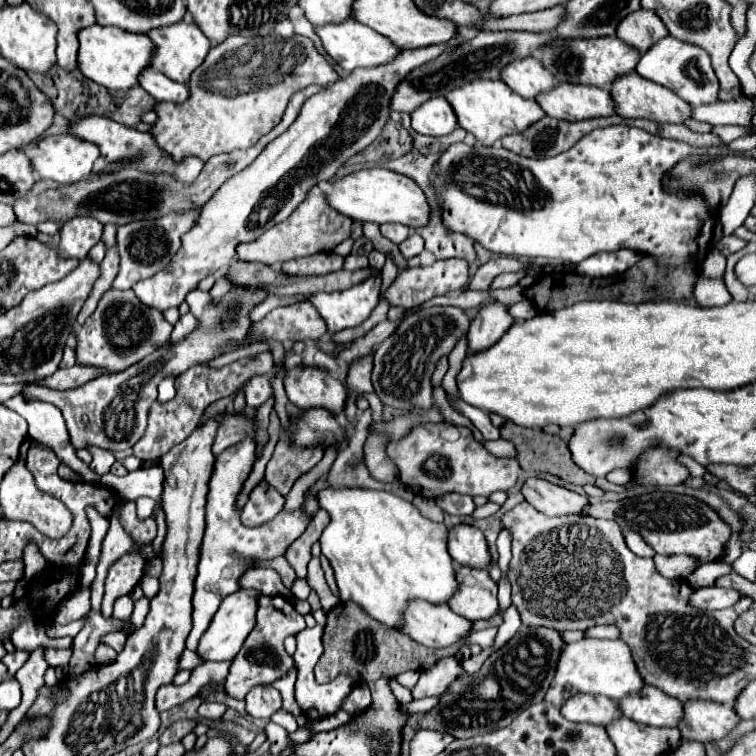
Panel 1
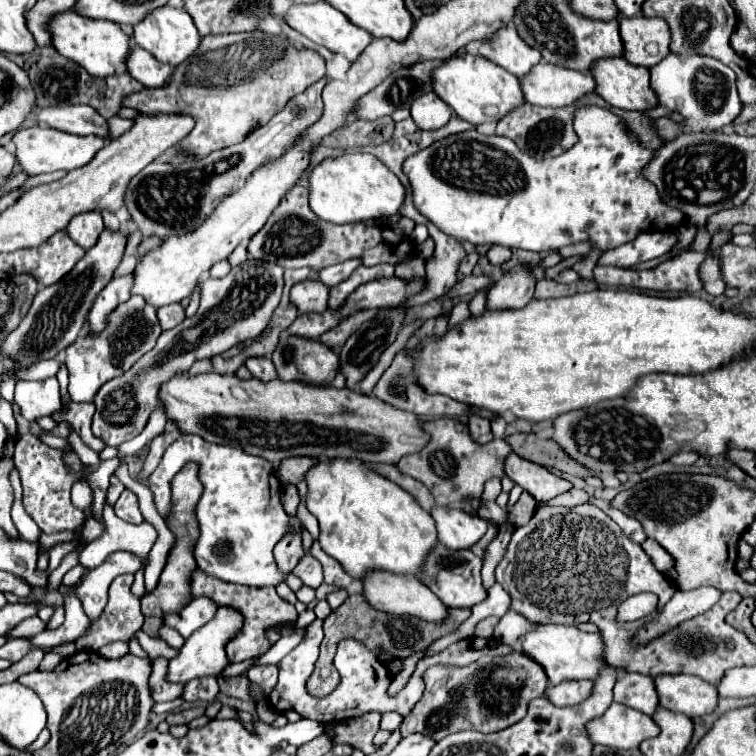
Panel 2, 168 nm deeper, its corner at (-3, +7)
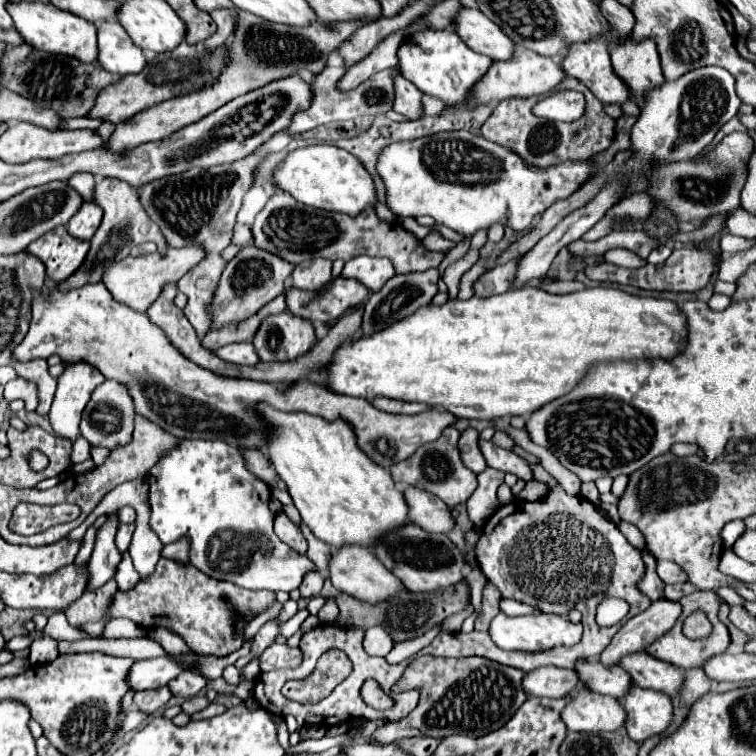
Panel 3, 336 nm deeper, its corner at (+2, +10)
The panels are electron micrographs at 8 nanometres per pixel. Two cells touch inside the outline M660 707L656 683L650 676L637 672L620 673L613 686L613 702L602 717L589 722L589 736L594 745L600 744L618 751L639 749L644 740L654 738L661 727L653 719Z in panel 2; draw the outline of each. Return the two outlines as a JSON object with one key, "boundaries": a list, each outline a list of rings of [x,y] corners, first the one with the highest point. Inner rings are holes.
{"boundaries":[[[[637,672],[620,673],[613,686],[613,701],[653,717],[660,707],[656,683]]],[[[616,701],[611,702],[602,717],[590,721],[588,727],[594,745],[618,751],[639,749],[644,740],[654,738],[661,732],[653,717]]]]}

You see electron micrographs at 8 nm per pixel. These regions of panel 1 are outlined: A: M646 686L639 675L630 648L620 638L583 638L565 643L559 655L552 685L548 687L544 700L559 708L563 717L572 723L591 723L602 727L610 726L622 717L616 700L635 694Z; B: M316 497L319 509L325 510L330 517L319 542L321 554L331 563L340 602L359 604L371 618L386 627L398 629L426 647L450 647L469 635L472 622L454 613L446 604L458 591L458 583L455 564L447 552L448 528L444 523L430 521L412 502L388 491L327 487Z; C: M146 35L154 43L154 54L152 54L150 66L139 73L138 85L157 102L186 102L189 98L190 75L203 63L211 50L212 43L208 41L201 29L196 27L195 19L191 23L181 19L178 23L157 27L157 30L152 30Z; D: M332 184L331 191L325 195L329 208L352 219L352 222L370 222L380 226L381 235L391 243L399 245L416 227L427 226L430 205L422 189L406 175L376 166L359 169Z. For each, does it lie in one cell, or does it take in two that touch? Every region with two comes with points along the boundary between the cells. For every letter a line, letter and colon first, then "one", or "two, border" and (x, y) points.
A: two, border (615, 701), (599, 694), (578, 693), (567, 698), (559, 707)
B: two, border (445, 603), (429, 602), (421, 598), (414, 598), (402, 611), (398, 628)
C: two, border (150, 66), (175, 81), (187, 84)
D: two, border (379, 225), (385, 222), (398, 222), (413, 230)

